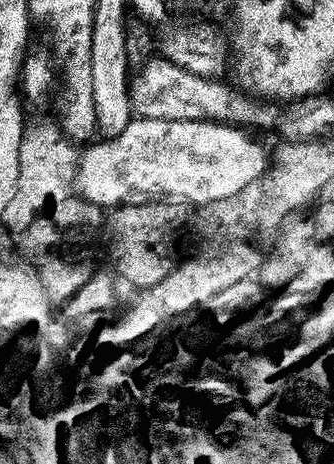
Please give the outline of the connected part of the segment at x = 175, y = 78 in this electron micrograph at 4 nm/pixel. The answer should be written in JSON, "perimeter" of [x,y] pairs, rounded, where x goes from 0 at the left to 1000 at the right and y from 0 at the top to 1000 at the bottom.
{"perimeter":[[[461,123],[425,144],[434,147],[413,162],[407,155],[395,164],[386,183],[389,218],[407,254],[464,261],[671,265],[713,278],[817,274],[829,265],[826,228],[740,207],[728,196],[695,185],[686,190],[668,175],[575,162],[488,123]]]}

